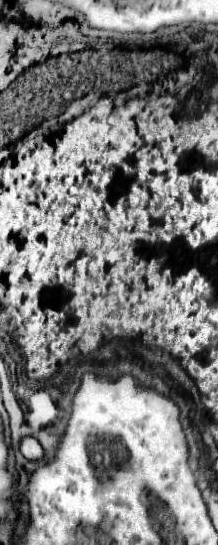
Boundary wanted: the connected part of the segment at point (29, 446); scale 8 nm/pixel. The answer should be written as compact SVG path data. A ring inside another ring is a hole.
M26 438L26 442L20 444L20 452L22 452L28 460L32 460L32 462L40 462L40 460L46 458L46 452L44 452L44 448L38 444L36 438Z

